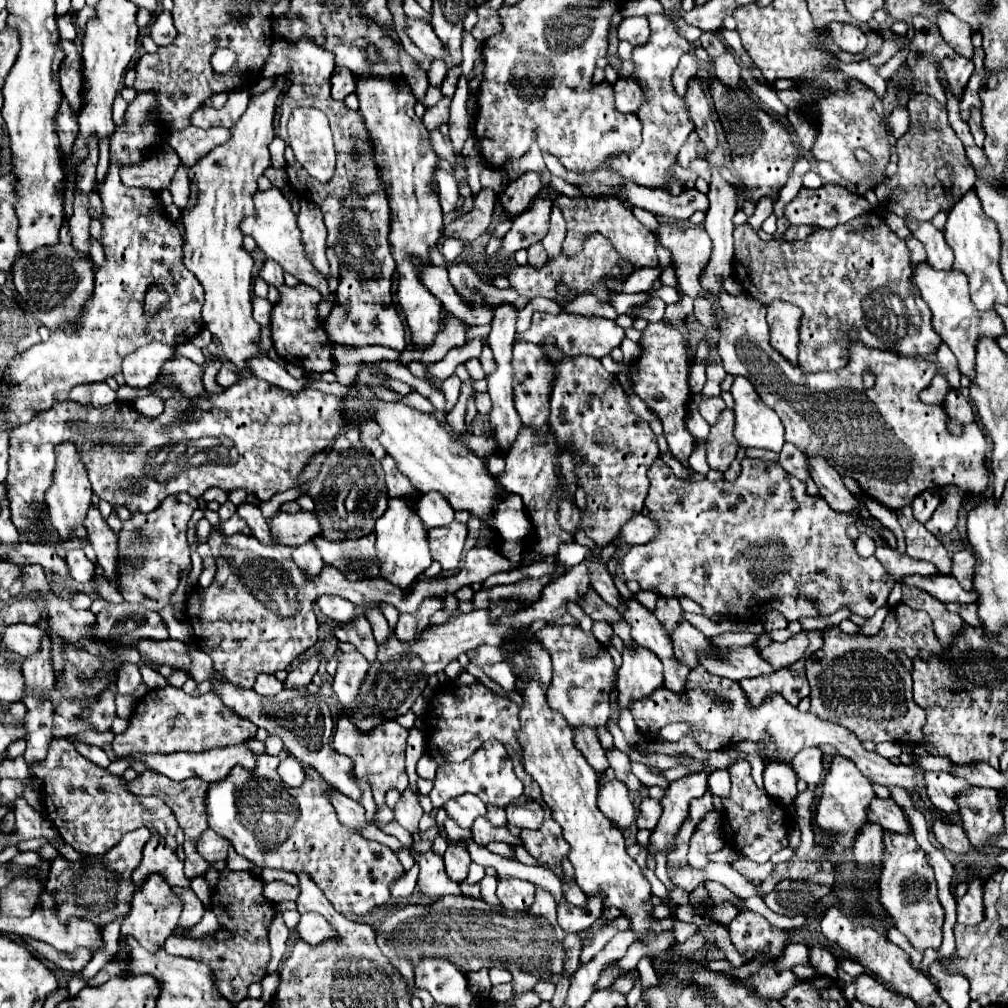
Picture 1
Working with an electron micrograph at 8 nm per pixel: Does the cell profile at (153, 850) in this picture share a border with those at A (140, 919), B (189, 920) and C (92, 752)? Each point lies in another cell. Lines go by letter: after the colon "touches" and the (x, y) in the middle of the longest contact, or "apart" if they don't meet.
A: touches (159, 874)
B: touches (181, 887)
C: apart

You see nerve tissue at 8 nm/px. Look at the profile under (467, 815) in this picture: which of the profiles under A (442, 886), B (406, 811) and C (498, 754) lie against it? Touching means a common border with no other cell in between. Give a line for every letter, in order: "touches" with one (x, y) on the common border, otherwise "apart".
A: apart
B: apart
C: touches (464, 794)

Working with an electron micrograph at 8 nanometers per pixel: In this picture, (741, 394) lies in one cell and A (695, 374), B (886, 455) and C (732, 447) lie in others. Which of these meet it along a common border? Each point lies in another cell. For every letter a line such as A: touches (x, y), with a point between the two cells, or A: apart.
A: apart
B: touches (765, 403)
C: touches (734, 428)

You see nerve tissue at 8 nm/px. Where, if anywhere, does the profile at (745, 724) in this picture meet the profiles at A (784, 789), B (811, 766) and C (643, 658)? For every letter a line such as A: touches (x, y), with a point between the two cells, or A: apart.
A: touches (781, 761)
B: touches (801, 750)
C: touches (646, 698)

